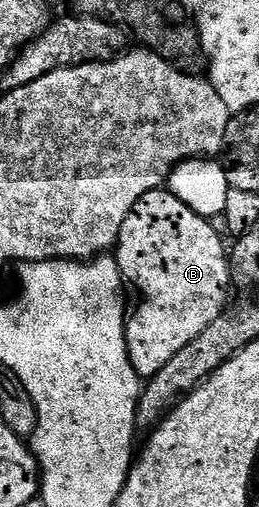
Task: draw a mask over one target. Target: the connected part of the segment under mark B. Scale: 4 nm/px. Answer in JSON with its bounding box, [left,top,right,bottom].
[116,190,232,378]

